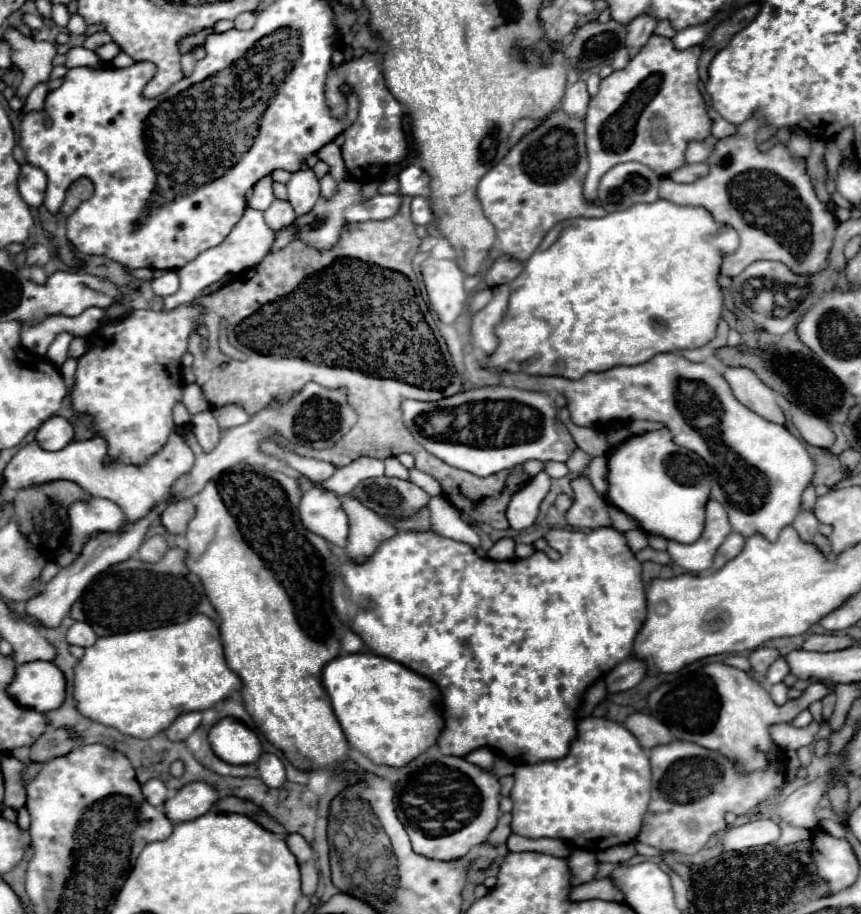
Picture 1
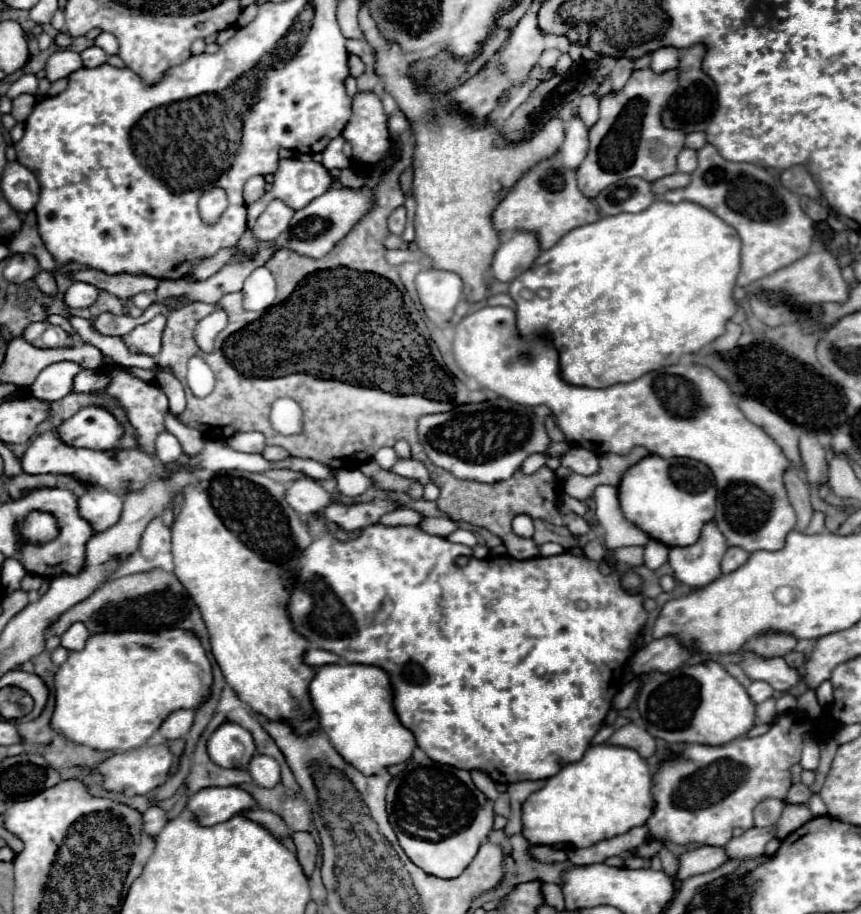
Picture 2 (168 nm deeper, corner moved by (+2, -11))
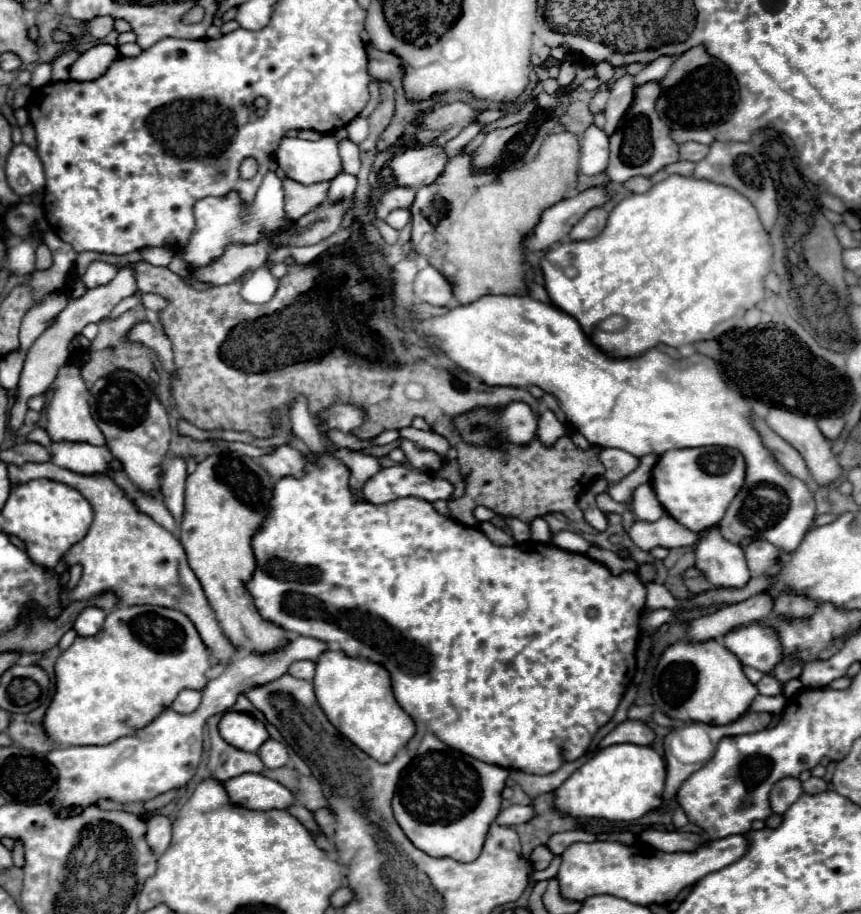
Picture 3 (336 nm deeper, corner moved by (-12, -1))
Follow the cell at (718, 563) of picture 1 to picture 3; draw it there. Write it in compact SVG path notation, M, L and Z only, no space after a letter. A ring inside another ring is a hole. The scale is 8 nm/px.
M756 539L756 541L752 541L744 549L744 555L746 555L748 569L754 571L754 573L758 573L758 575L762 575L762 573L770 571L776 565L780 551L772 543L762 541L762 539Z

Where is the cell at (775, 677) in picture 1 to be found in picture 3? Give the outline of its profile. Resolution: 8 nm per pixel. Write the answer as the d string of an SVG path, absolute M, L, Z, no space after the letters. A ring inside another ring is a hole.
M764 675L756 687L762 695L780 695L782 693L782 683L772 675Z

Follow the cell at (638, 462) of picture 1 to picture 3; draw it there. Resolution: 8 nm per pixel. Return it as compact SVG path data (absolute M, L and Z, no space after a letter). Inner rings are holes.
M696 447L666 451L652 469L652 489L666 509L680 525L694 533L714 527L724 517L724 511L744 485L744 459L738 451L728 447Z

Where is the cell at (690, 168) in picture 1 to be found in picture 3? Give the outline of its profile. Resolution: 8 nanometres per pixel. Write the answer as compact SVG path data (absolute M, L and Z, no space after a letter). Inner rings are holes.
M678 161L678 163L672 163L668 167L664 167L662 171L658 171L654 177L652 177L652 183L658 183L662 179L666 179L668 175L684 175L684 177L690 177L694 171L694 165L688 163L688 161Z

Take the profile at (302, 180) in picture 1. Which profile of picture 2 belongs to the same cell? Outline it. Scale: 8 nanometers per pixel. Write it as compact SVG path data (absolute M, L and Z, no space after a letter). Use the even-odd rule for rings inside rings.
M280 159L278 161L278 169L274 173L274 181L272 181L272 189L266 192L258 201L248 205L247 207L247 226L252 229L258 217L266 209L273 199L282 199L286 201L286 205L290 205L292 209L302 209L302 205L308 205L314 197L320 197L322 193L326 193L332 187L334 179L330 175L330 171L316 161L300 161L300 159Z

